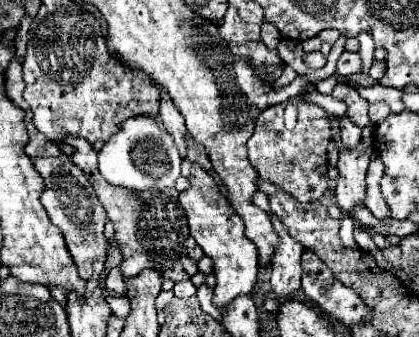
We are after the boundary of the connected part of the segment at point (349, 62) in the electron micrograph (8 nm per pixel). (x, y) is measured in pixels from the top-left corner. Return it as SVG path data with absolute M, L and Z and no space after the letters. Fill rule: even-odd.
M342 52L336 64L336 74L350 76L356 74L358 70L360 70L360 56L356 56L356 52Z

